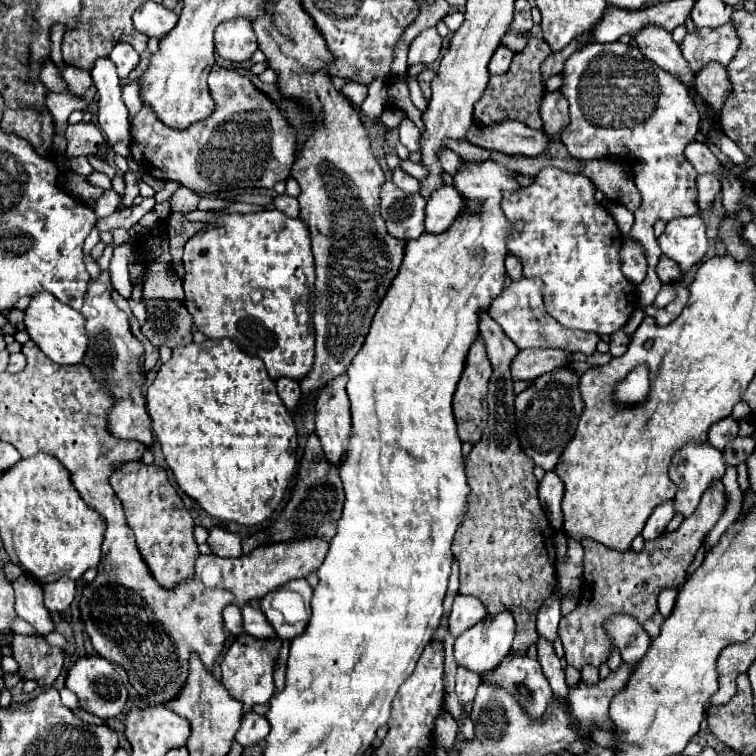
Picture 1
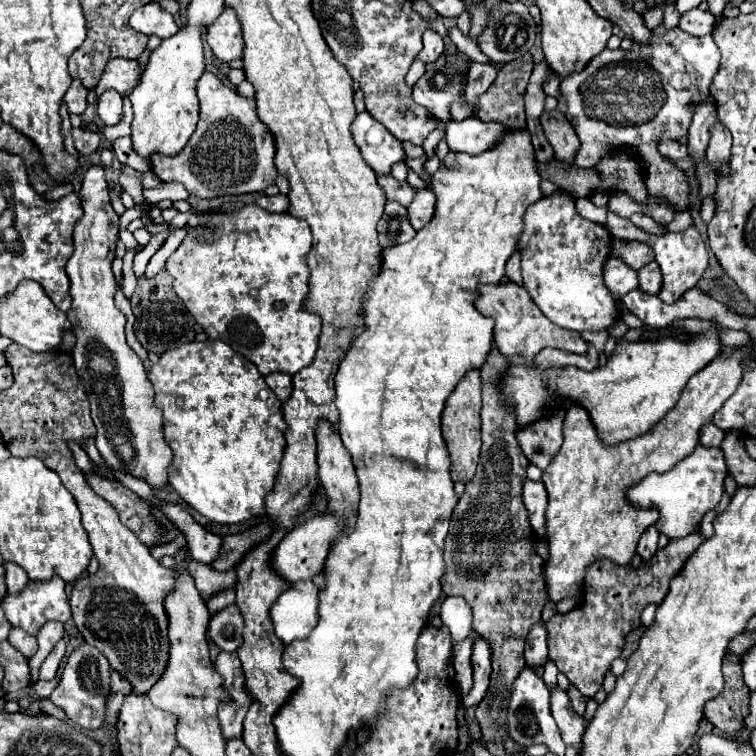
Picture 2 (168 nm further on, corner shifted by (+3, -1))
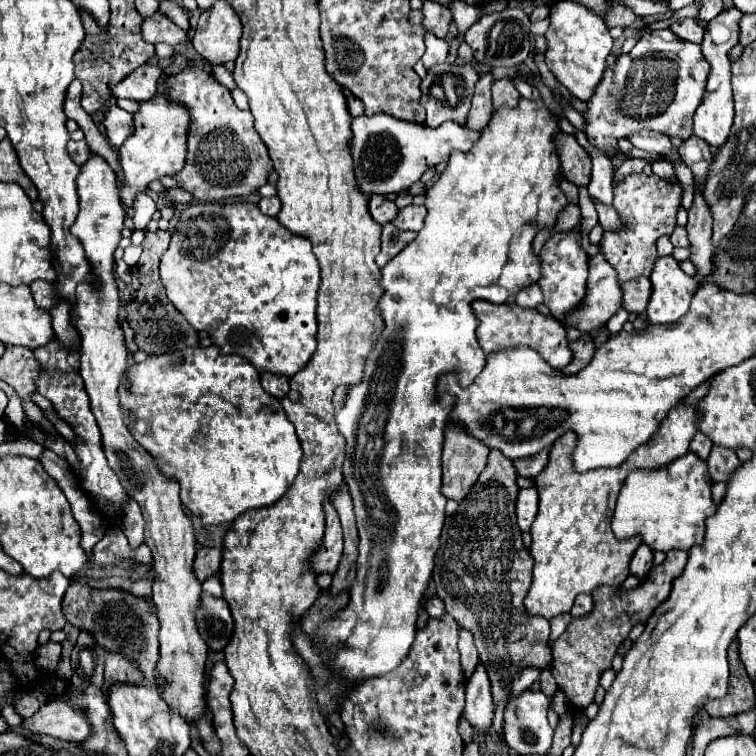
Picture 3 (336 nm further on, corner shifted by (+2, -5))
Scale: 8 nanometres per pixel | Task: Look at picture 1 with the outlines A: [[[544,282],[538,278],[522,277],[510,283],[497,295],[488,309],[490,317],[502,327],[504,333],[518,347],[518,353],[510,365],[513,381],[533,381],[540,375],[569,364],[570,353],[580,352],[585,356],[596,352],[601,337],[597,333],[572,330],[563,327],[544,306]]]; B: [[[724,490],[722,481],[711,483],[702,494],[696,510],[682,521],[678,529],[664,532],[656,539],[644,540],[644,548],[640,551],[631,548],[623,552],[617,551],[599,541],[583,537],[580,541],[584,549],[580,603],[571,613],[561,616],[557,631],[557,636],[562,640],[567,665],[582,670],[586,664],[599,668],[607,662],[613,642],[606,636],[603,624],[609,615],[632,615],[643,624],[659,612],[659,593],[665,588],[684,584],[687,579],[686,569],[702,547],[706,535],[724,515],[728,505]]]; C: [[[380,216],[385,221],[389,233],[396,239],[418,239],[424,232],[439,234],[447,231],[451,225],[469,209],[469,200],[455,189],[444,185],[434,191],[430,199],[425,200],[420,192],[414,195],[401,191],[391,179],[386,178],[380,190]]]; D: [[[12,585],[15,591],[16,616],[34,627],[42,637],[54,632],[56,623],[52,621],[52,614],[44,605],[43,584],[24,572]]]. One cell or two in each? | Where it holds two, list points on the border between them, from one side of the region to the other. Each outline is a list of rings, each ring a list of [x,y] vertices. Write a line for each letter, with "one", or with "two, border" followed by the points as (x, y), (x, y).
A: two, border (518, 350), (530, 347), (548, 347), (570, 352)
B: one
C: two, border (427, 200), (423, 219), (425, 231)
D: one

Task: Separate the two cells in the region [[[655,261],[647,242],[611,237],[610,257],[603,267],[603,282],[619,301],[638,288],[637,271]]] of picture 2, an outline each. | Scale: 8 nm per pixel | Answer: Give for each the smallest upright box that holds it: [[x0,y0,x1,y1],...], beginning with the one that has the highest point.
[[610,237,655,271],[603,256,638,301]]

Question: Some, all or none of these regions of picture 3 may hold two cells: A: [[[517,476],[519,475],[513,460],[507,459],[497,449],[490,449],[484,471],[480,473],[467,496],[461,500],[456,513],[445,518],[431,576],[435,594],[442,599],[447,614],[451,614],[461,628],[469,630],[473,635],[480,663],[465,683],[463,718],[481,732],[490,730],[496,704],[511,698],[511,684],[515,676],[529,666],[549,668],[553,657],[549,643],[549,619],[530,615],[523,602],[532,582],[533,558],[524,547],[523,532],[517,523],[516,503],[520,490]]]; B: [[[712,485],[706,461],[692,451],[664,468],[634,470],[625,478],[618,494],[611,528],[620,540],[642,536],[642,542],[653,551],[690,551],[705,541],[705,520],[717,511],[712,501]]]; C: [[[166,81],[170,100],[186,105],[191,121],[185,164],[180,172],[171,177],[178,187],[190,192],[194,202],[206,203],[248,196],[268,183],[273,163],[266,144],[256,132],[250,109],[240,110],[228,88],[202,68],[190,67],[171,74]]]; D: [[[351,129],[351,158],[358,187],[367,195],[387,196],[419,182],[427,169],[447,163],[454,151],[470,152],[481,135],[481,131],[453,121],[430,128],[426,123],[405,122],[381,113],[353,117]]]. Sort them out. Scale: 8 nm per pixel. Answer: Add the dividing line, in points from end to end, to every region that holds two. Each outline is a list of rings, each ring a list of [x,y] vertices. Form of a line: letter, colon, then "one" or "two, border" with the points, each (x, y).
A: two, border (481, 662), (487, 673), (490, 695), (495, 706)
B: one
C: one
D: one

